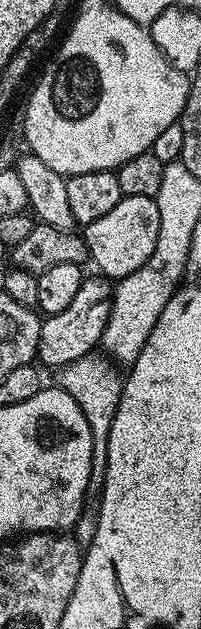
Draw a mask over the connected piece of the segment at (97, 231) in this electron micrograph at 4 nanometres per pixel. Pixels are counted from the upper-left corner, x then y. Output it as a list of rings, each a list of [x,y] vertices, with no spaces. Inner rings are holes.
[[[124,196],[116,208],[84,227],[89,261],[94,261],[95,271],[107,280],[132,276],[136,268],[148,264],[148,256],[156,248],[156,236],[160,236],[160,208],[158,199],[148,196]]]

